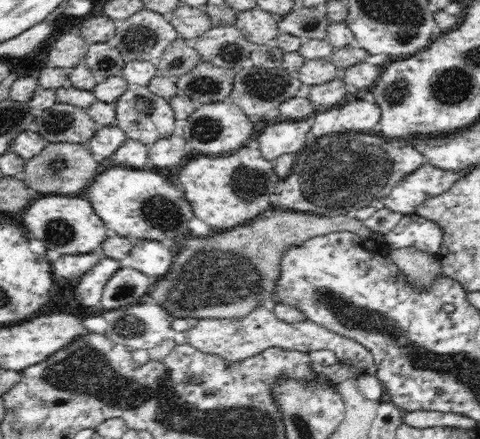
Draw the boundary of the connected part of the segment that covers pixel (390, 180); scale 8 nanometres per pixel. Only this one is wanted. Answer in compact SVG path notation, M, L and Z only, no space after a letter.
M345 132L303 146L296 153L297 161L289 175L277 184L279 199L276 207L317 215L330 211L328 216L333 217L389 195L399 181L425 164L425 160L416 147L385 139L377 132Z

